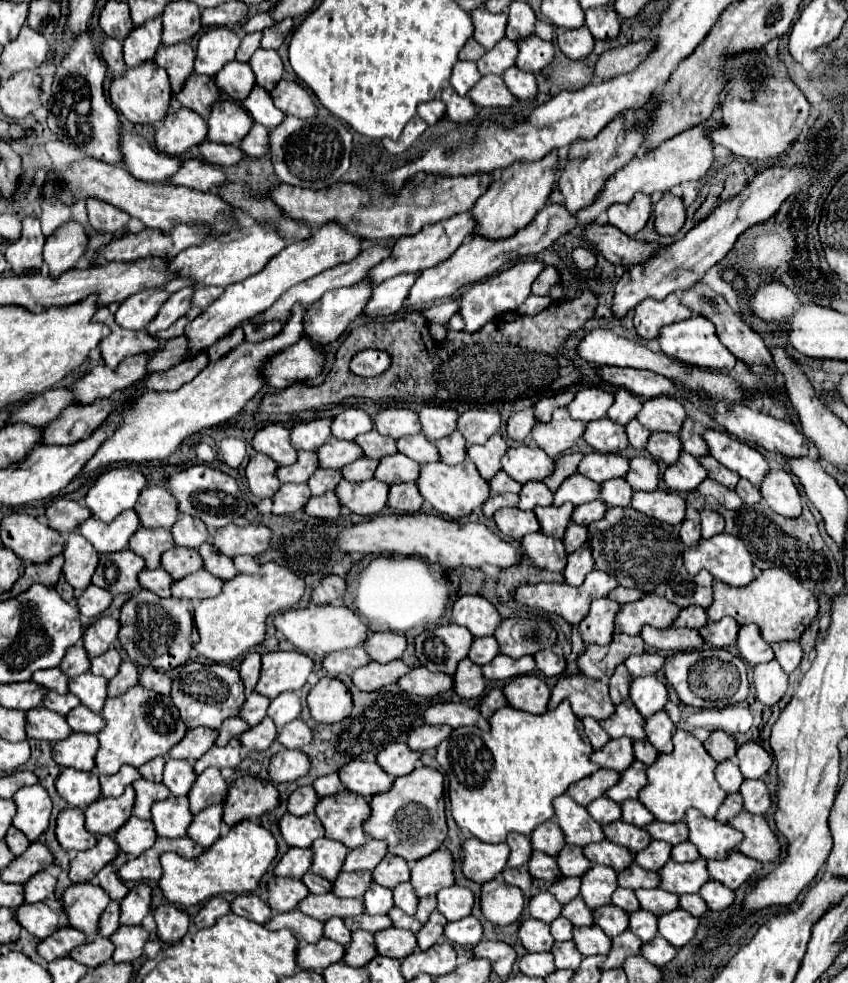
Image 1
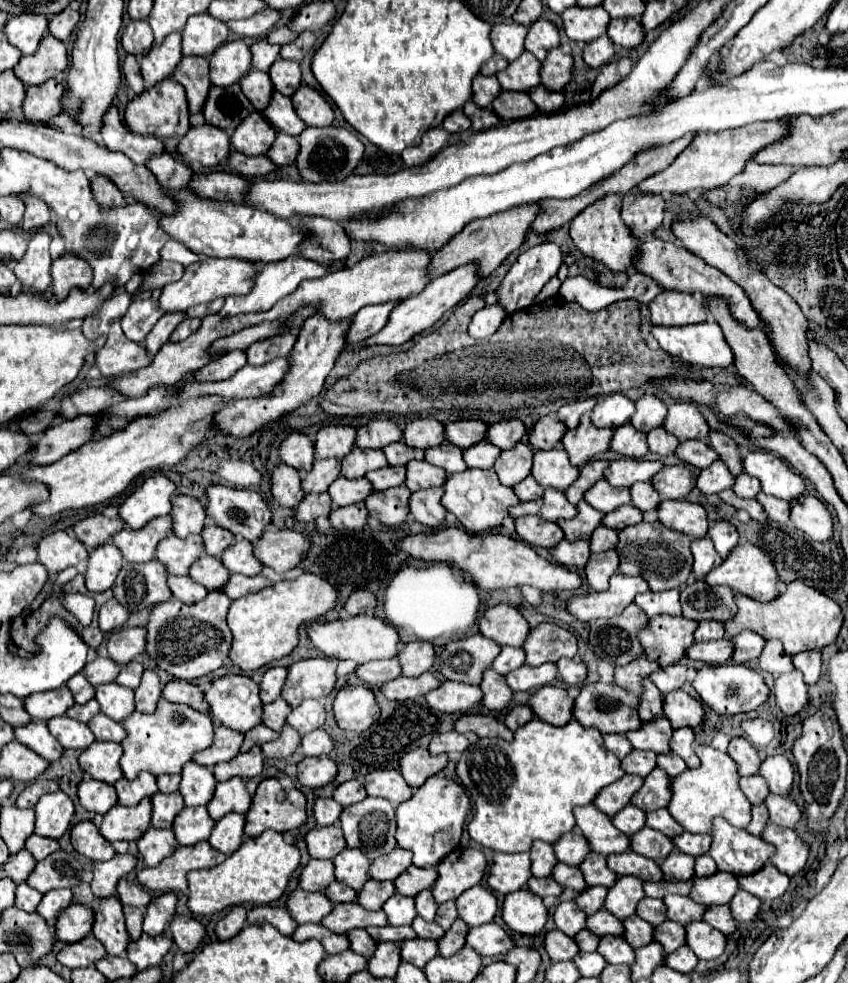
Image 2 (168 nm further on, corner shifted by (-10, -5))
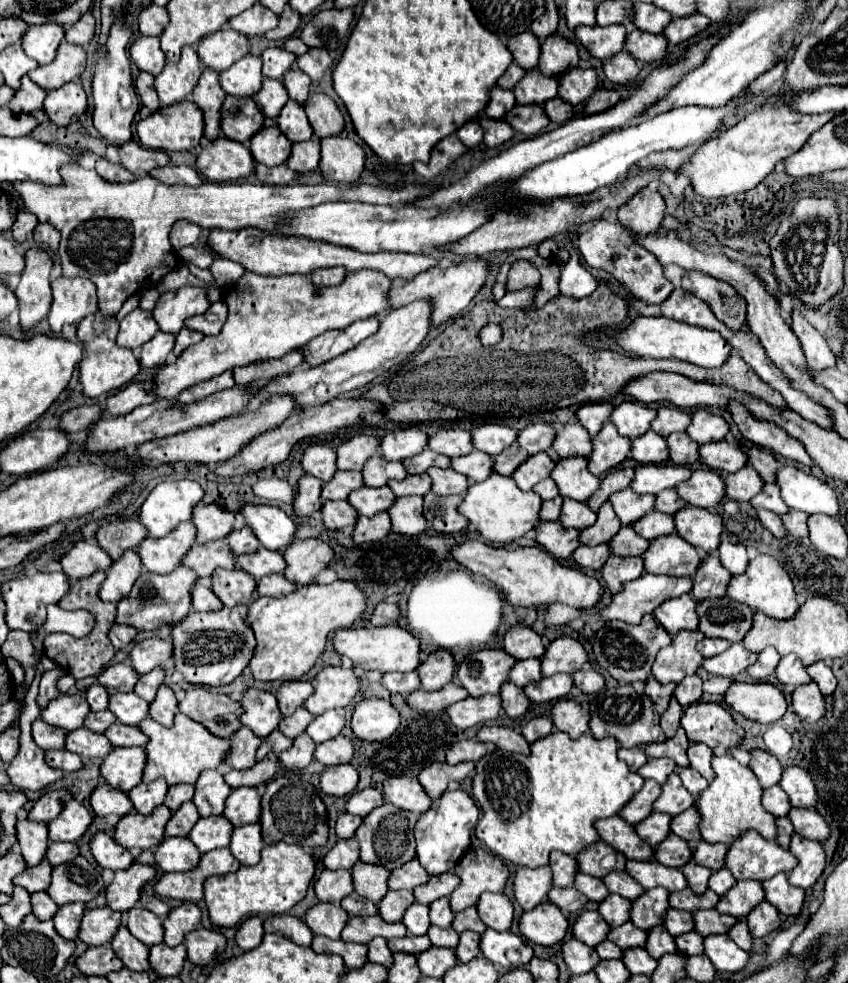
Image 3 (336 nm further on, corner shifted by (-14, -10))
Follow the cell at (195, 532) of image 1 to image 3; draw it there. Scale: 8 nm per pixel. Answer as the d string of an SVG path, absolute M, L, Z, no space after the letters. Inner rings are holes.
M241 528L241 530L233 530L227 536L227 542L231 546L231 550L235 552L235 556L239 554L251 554L259 548L259 540L255 538L255 534L251 532L251 528Z

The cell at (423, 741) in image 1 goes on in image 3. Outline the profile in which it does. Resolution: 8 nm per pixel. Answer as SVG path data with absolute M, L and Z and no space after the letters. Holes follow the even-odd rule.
M461 740L447 752L447 764L459 764L459 762L477 762L487 752L493 752L491 744L479 742L479 740Z

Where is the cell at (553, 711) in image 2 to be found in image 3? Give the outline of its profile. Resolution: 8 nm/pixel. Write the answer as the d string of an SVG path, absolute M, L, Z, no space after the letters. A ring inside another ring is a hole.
M563 698L555 702L551 714L555 728L569 734L571 738L579 738L589 732L589 710L585 704Z

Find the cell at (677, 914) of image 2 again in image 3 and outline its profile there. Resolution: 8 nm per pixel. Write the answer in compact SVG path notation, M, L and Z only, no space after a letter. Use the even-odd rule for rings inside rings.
M697 910L697 912L693 912L693 918L695 918L695 930L701 936L727 934L731 924L737 922L735 916L727 916L717 910Z

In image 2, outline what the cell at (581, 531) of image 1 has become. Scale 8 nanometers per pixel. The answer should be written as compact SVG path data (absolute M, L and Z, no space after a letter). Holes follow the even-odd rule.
M597 527L595 535L591 535L589 547L591 553L601 553L601 551L609 551L617 545L617 531L609 529L609 527Z

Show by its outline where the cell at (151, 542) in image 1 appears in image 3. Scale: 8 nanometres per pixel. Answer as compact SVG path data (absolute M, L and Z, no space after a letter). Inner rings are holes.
M227 540L195 544L183 558L183 566L195 570L199 578L209 578L215 568L235 568L235 554L227 548Z

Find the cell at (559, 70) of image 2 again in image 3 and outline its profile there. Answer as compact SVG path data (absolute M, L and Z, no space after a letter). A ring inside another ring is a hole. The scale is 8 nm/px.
M573 68L559 78L559 96L577 106L583 104L599 88L599 80L593 68Z

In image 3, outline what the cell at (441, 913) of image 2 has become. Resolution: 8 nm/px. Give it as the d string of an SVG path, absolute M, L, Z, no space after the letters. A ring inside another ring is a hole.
M467 908L467 910L459 912L459 914L455 916L455 920L453 920L453 928L455 928L459 934L465 932L465 930L473 930L473 932L477 932L477 934L483 934L483 932L487 930L487 926L481 922L479 912L477 912L475 908Z

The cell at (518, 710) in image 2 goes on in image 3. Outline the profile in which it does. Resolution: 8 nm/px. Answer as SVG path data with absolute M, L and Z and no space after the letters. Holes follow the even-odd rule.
M543 716L533 718L533 720L529 720L529 722L523 726L523 736L525 736L525 740L527 740L529 744L535 742L535 740L539 740L539 738L549 736L549 732L553 732L553 722L551 722L549 718L543 718Z

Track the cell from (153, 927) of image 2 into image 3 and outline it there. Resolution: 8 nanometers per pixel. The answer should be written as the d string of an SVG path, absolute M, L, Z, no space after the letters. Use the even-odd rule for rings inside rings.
M183 902L181 906L173 908L169 916L163 920L165 926L165 944L179 946L185 940L185 934L197 928L201 922L201 908L193 902Z

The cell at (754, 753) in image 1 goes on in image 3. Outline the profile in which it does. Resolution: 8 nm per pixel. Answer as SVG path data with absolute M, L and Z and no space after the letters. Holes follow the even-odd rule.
M789 766L783 770L783 778L779 786L787 792L791 804L795 808L815 808L819 794L817 788L811 780L811 776L799 768L799 766Z

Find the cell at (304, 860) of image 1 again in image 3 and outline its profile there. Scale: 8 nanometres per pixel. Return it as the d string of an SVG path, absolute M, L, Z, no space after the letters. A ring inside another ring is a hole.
M323 870L315 882L315 894L321 902L339 904L343 896L353 892L353 880L349 870Z

